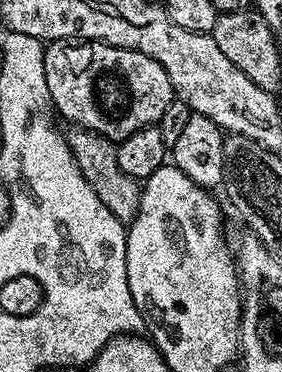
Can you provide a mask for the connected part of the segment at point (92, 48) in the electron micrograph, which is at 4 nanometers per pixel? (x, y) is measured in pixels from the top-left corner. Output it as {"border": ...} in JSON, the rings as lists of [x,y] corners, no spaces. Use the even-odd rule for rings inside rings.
{"border":[[[69,39],[47,43],[45,48],[41,57],[53,111],[61,119],[63,116],[71,120],[71,125],[87,128],[109,140],[117,142],[128,138],[128,134],[136,134],[136,130],[157,125],[164,110],[168,110],[176,98],[172,82],[162,67],[152,58],[130,48],[113,48],[111,44],[101,42],[71,42]]]}

